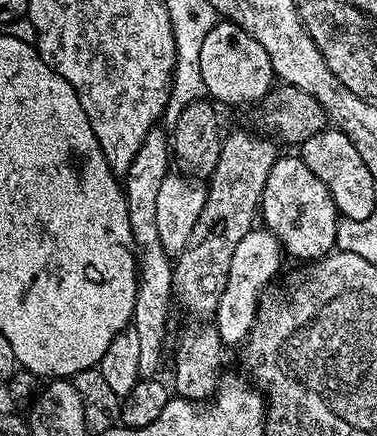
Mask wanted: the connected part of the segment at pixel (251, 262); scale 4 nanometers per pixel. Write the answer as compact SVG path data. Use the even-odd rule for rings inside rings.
M254 227L246 233L245 238L234 247L227 272L226 288L222 291L218 307L214 314L214 324L225 346L241 344L248 338L248 333L258 316L262 289L273 279L284 260L283 244L280 239L266 227Z

